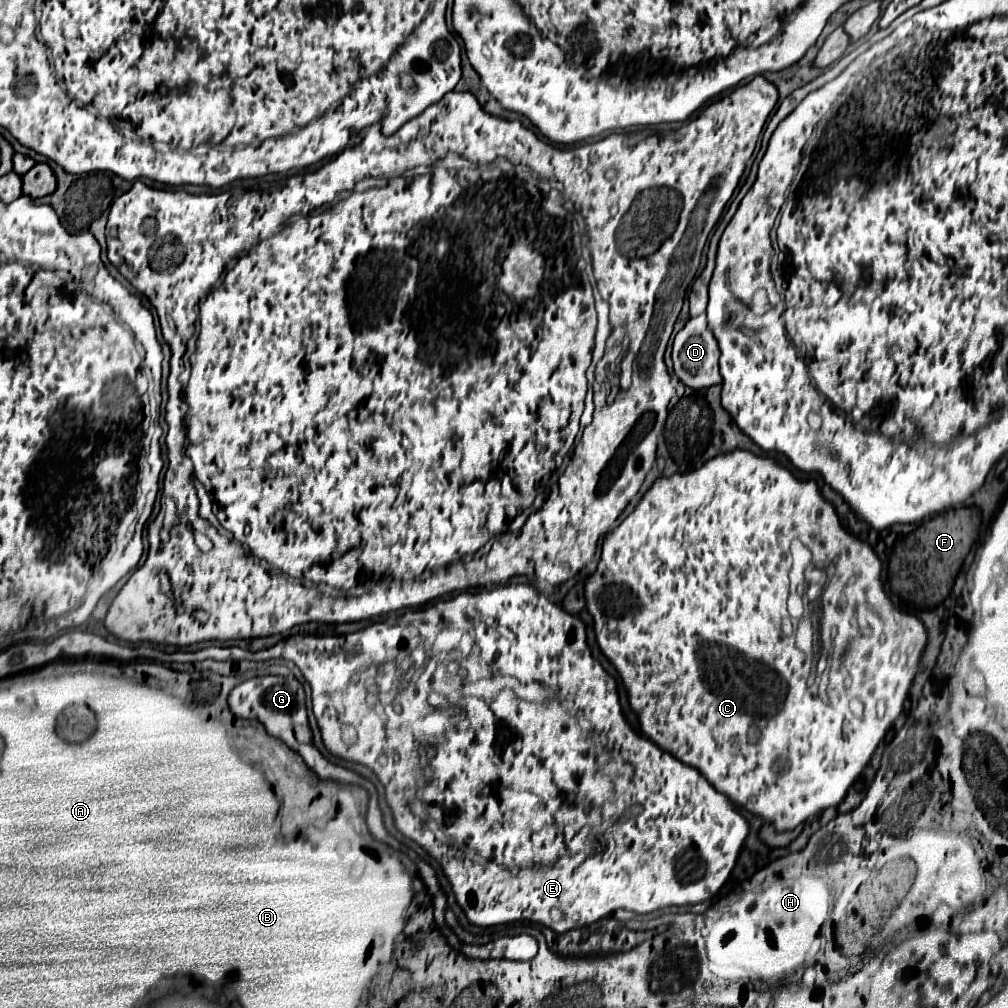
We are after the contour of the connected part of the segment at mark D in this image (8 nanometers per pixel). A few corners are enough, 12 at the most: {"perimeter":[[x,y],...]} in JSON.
{"perimeter":[[707,316],[689,318],[673,342],[673,366],[691,388],[721,384]]}

